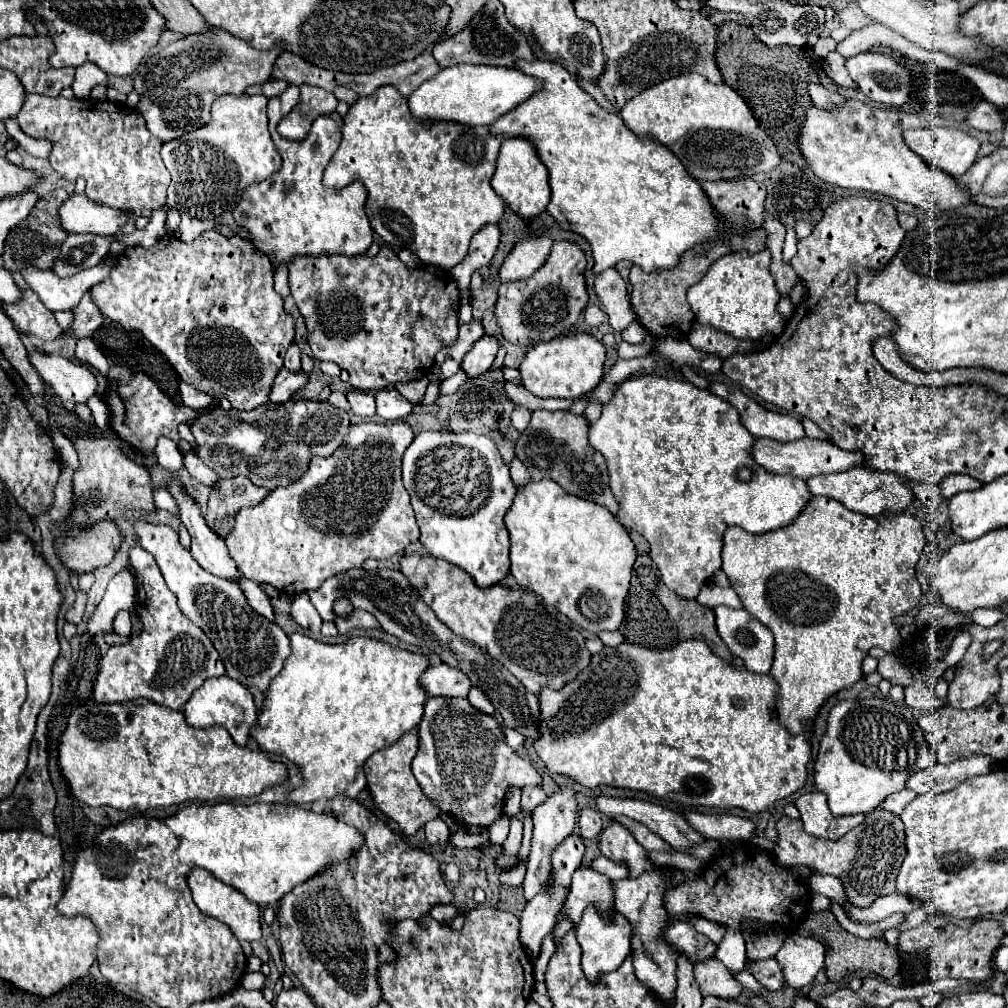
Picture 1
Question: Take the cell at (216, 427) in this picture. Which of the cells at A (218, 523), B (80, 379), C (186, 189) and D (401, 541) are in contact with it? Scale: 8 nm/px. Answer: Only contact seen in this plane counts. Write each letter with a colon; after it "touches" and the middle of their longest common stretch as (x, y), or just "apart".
A: touches (248, 478)
B: apart
C: apart
D: touches (309, 462)

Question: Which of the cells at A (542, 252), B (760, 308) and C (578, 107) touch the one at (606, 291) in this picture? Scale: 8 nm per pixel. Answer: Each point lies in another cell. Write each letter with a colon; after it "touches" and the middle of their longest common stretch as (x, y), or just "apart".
A: apart
B: apart
C: touches (605, 269)

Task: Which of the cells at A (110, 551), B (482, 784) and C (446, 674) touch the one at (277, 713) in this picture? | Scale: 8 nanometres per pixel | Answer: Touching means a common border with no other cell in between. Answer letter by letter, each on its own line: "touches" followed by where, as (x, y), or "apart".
A: apart
B: touches (423, 712)
C: touches (420, 683)

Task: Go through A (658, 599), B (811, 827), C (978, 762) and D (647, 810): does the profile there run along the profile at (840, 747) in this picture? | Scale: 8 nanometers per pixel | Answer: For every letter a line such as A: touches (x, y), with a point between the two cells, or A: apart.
A: apart
B: touches (831, 811)
C: touches (917, 771)
D: apart

